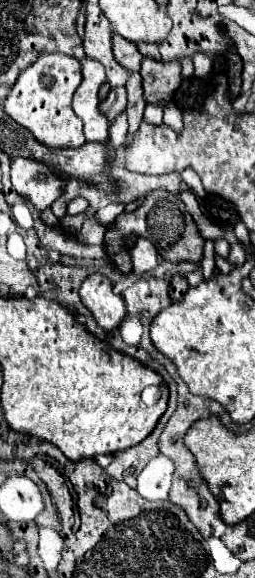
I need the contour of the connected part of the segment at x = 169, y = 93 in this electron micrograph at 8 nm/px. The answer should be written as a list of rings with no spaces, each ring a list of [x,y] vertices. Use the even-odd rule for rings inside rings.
[[[145,57],[141,77],[147,103],[167,103],[181,85],[181,61],[155,61],[153,57]]]

